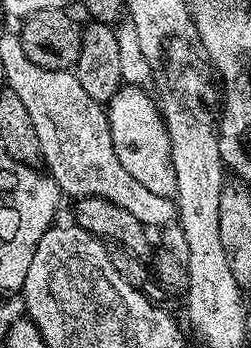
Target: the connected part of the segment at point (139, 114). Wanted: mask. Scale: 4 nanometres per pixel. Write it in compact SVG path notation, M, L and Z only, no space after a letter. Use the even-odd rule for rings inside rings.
M132 83L125 84L112 96L112 100L107 102L106 112L110 123L110 139L114 139L114 151L118 155L118 160L122 162L122 167L126 167L126 171L130 171L130 175L134 175L134 179L138 179L138 183L142 183L142 187L154 191L154 195L172 197L176 192L176 176L170 159L168 129L164 126L164 119L160 115L159 104L155 100L151 101L140 89L143 88Z

